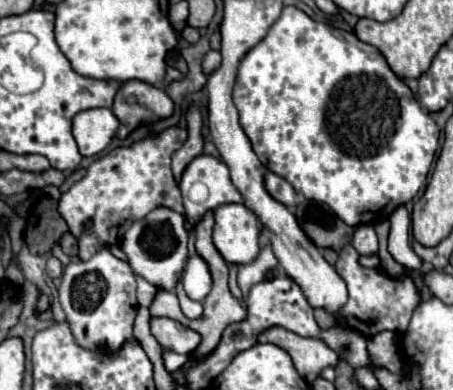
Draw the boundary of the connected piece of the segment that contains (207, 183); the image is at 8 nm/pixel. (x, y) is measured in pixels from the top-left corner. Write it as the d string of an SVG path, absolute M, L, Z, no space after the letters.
M199 155L189 163L189 167L185 169L183 179L179 183L179 189L181 189L181 195L183 195L183 209L185 209L187 221L193 227L203 219L203 215L207 211L213 211L223 203L243 203L239 191L231 185L227 165L221 159L211 157L211 155Z

